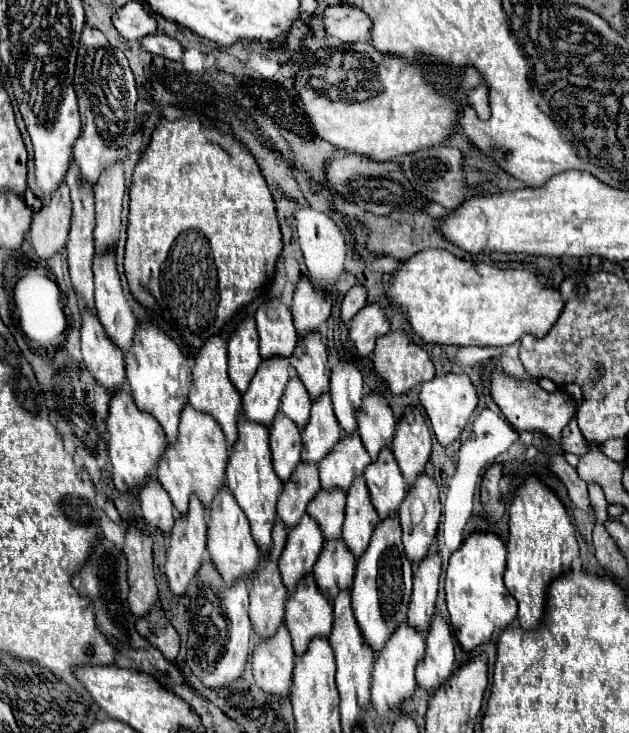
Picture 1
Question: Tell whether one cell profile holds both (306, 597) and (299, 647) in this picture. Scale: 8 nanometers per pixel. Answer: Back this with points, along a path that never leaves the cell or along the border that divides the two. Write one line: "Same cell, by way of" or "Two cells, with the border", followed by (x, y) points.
Same cell, by way of (316, 625)

